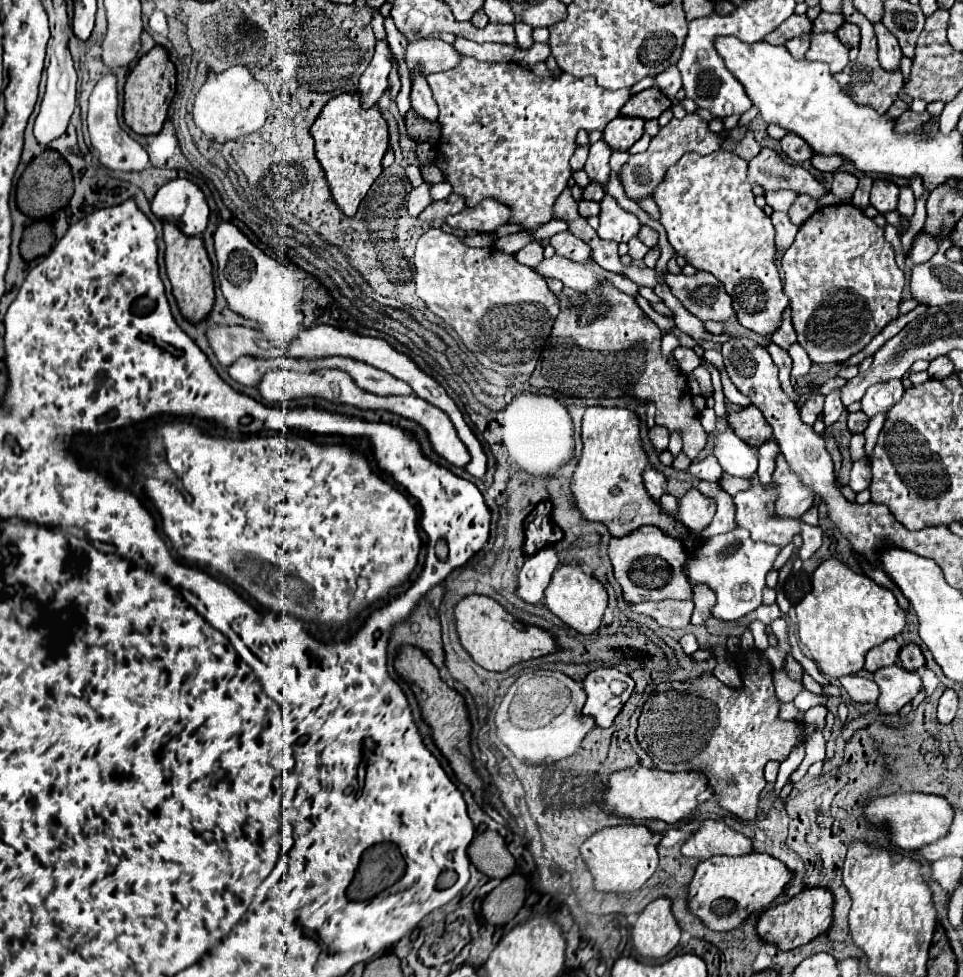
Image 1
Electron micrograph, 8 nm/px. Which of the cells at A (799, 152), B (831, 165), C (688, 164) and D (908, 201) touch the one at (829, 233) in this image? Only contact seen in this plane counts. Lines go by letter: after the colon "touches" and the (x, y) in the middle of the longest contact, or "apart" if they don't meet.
A: apart
B: apart
C: touches (785, 294)
D: apart

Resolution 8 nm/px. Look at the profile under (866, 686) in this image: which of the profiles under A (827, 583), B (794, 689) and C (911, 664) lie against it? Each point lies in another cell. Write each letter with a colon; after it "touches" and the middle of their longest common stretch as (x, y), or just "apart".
A: touches (847, 675)
B: apart
C: apart

